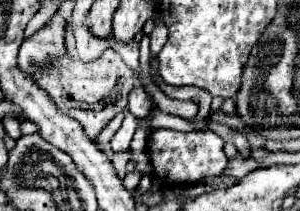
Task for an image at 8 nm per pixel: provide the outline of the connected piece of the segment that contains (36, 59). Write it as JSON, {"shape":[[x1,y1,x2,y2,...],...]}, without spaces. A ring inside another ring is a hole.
{"shape":[[53,17,43,29,39,29,33,37,25,39,19,55,17,55,17,65,21,71,31,73,41,65,49,63,49,57,55,57,63,51,63,39,65,35,65,19]]}

